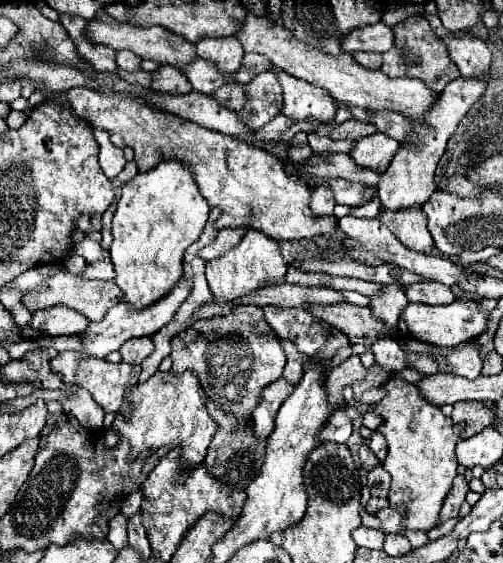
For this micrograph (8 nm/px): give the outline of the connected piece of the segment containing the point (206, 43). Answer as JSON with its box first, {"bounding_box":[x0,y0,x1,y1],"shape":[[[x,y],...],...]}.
{"bounding_box":[197,36,243,74],"shape":[[[235,36],[229,38],[201,38],[197,42],[197,56],[213,60],[223,74],[235,74],[243,60],[243,46]]]}

